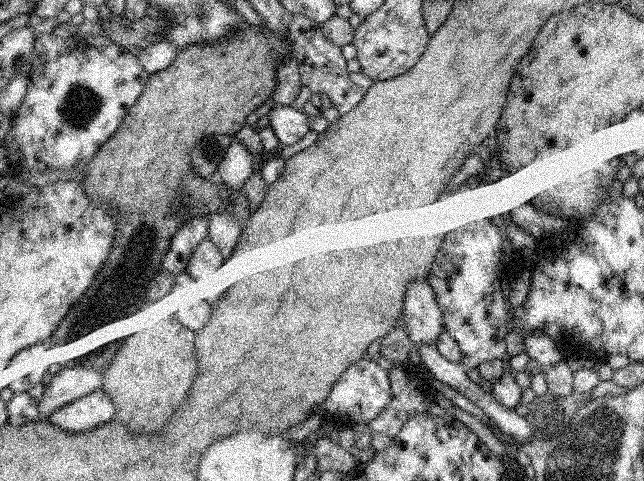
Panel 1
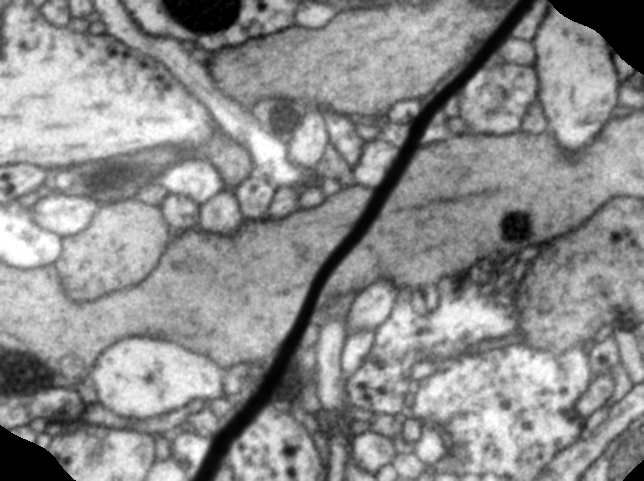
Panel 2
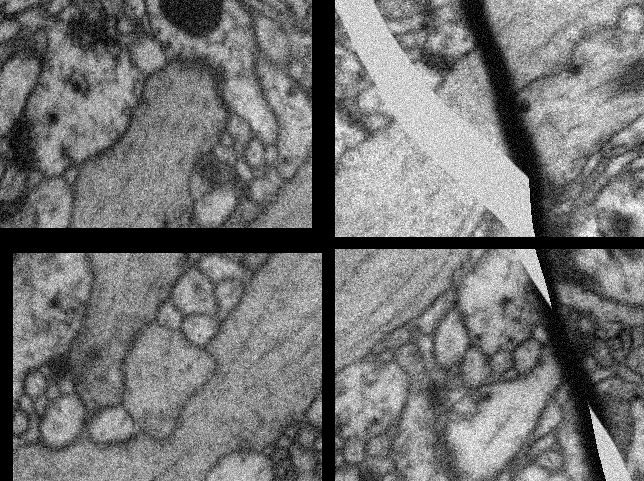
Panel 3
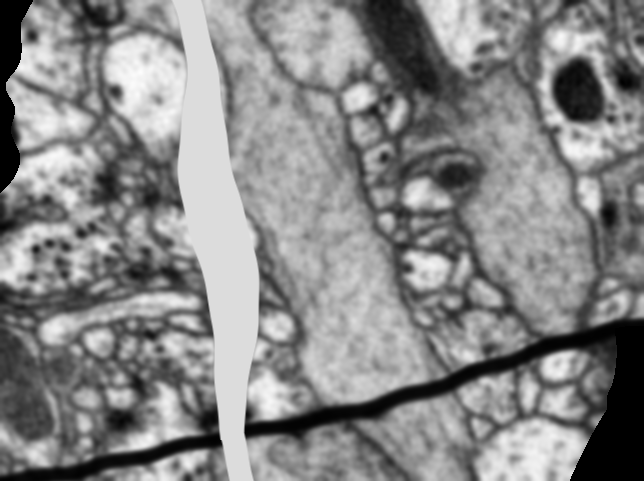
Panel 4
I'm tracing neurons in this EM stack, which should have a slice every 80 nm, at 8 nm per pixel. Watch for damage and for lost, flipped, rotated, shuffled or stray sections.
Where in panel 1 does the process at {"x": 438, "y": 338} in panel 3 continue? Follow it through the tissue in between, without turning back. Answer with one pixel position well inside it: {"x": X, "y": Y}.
{"x": 421, "y": 320}

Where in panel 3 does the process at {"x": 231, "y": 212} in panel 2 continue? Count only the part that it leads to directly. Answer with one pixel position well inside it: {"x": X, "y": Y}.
{"x": 193, "y": 295}

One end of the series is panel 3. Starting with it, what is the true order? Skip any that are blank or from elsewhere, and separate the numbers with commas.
3, 1, 4, 2

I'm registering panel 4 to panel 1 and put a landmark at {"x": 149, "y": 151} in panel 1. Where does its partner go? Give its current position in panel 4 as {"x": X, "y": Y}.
{"x": 497, "y": 127}

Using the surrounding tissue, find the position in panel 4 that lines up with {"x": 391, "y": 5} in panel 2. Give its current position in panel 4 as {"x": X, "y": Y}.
{"x": 609, "y": 272}

